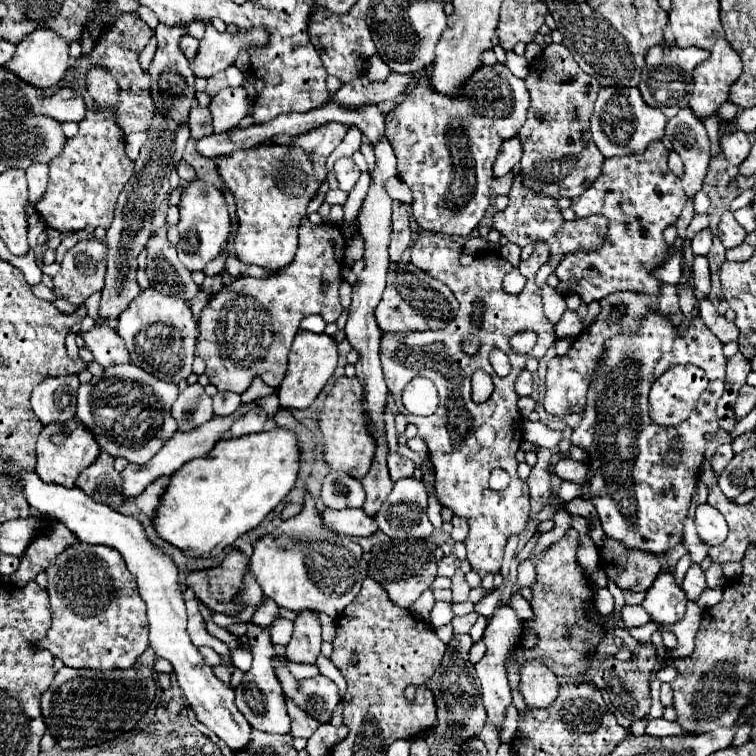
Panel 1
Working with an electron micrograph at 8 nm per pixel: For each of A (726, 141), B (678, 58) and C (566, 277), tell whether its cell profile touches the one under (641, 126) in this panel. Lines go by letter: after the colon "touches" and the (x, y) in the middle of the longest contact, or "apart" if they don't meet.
A: apart
B: touches (650, 105)
C: touches (638, 153)

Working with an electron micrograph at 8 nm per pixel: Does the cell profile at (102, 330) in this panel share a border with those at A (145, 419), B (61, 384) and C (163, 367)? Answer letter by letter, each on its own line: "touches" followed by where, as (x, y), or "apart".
A: touches (117, 365)
B: apart
C: touches (124, 344)

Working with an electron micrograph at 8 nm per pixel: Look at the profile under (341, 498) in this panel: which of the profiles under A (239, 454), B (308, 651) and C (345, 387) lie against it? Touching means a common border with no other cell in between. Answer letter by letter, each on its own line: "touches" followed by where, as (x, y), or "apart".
A: apart
B: apart
C: touches (346, 472)

